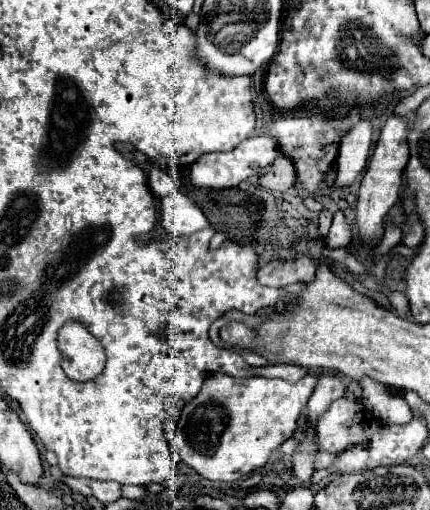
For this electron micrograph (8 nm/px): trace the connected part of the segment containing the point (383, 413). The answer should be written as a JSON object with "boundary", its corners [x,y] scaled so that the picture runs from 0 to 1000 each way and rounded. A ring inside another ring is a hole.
{"boundary":[[[858,741],[835,745],[835,753],[844,765],[844,788],[877,824],[895,824],[900,831],[947,831],[960,820],[951,792],[900,757],[886,757]]]}

